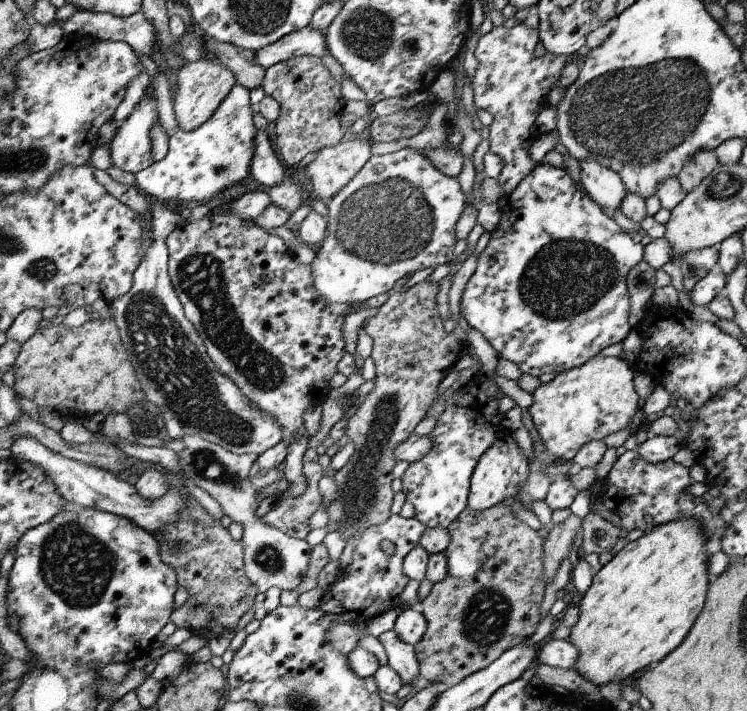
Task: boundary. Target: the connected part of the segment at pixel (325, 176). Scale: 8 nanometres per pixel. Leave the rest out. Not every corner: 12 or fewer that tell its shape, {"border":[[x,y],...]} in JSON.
{"border":[[356,138],[319,149],[306,166],[312,196],[336,196],[368,162]]}

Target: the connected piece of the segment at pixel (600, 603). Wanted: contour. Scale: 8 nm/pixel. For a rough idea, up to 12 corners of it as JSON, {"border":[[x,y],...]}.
{"border":[[696,519],[627,543],[567,640],[597,687],[682,644],[704,608]]}

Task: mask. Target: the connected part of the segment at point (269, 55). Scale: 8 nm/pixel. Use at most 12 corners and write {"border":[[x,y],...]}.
{"border":[[308,27],[291,32],[255,51],[266,70],[302,55],[329,54],[326,30]]}

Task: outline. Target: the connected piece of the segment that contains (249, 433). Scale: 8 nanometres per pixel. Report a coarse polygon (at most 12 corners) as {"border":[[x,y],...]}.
{"border":[[150,198],[151,244],[112,301],[166,440],[234,454],[283,439],[208,356],[170,277],[180,213]]}

